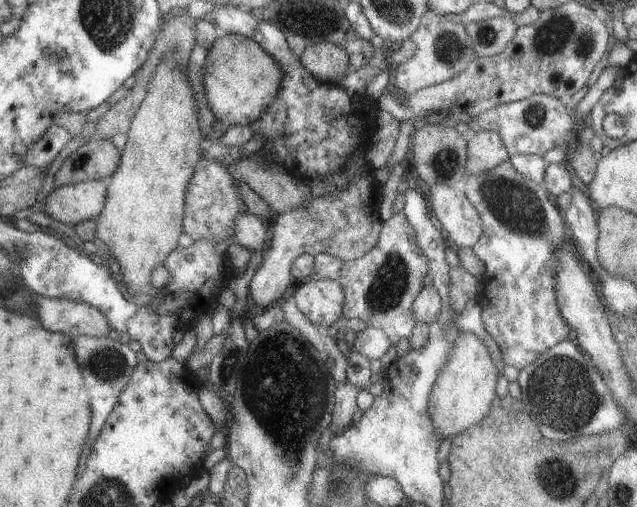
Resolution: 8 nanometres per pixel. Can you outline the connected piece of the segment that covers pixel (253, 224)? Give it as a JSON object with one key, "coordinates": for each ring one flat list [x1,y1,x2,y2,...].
{"coordinates":[[248,211,241,213,233,223,233,241,236,240,246,249,251,249,252,253,258,250,262,251,268,243,266,230,269,225,270,223]]}

